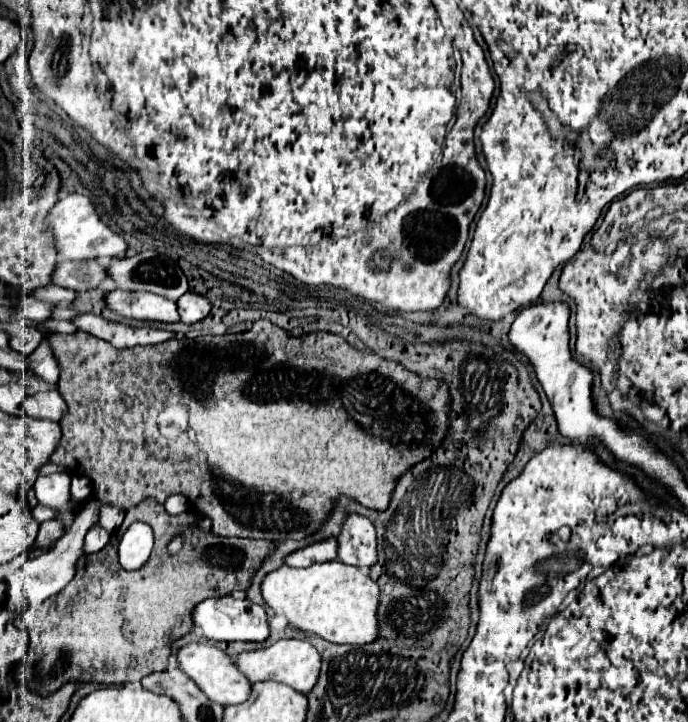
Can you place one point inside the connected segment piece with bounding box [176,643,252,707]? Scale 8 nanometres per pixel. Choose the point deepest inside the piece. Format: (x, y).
(212, 669)

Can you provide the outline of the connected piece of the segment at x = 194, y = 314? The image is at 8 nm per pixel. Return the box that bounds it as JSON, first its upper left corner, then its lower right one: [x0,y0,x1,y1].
[176,293,212,325]

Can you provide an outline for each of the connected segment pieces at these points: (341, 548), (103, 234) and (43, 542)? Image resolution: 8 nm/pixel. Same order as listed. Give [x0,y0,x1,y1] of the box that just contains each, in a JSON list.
[[336,513,376,567],[46,195,126,261],[36,521,62,547]]

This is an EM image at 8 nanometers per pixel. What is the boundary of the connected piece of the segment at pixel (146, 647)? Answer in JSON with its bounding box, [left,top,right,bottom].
[36,499,274,697]

